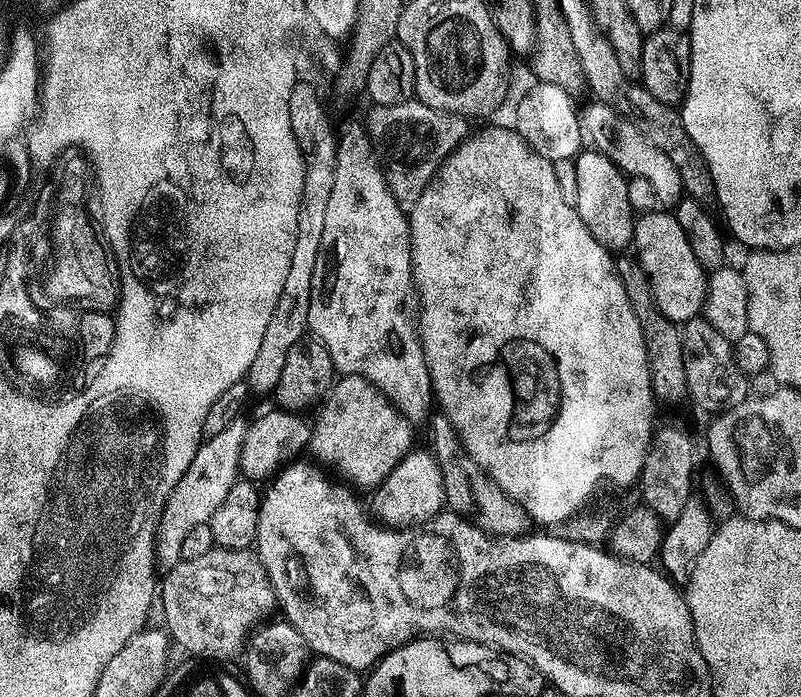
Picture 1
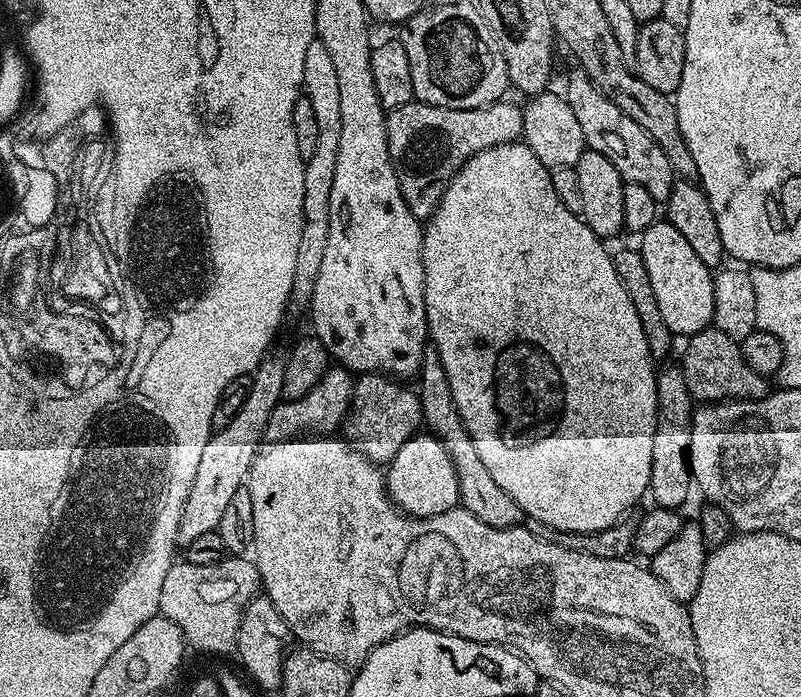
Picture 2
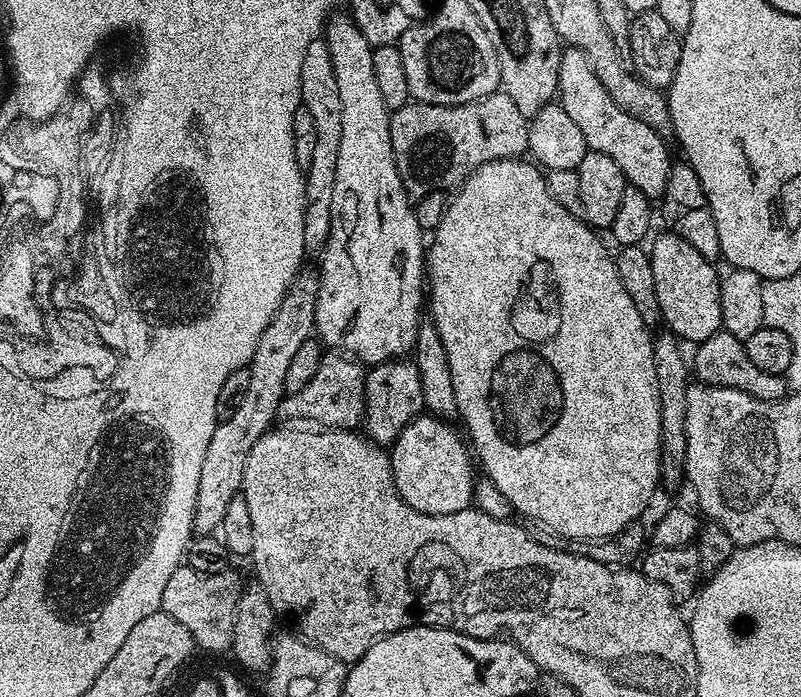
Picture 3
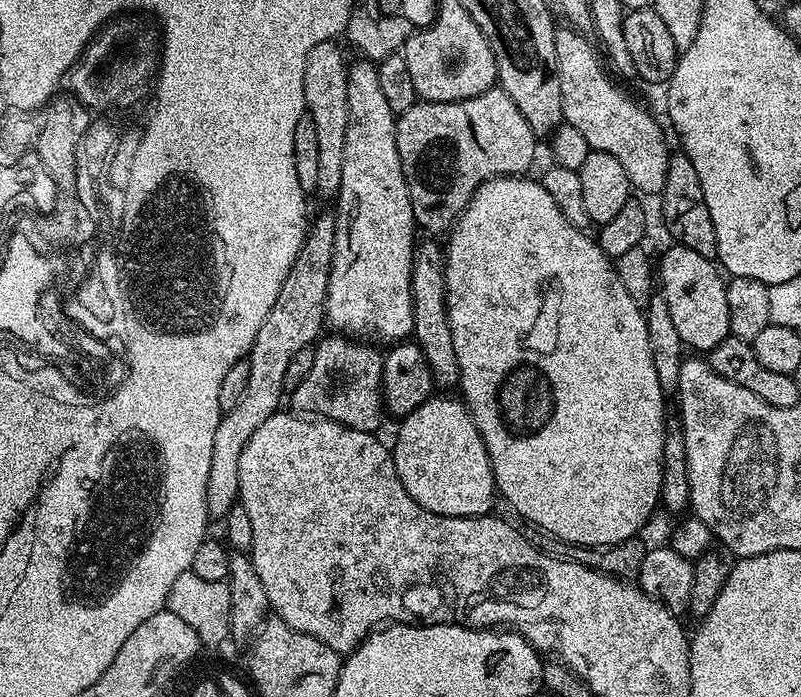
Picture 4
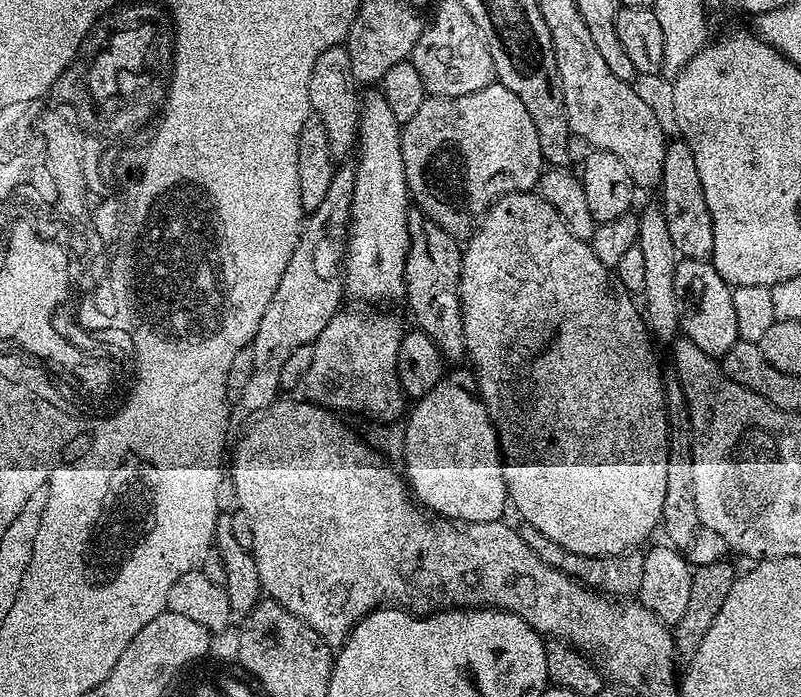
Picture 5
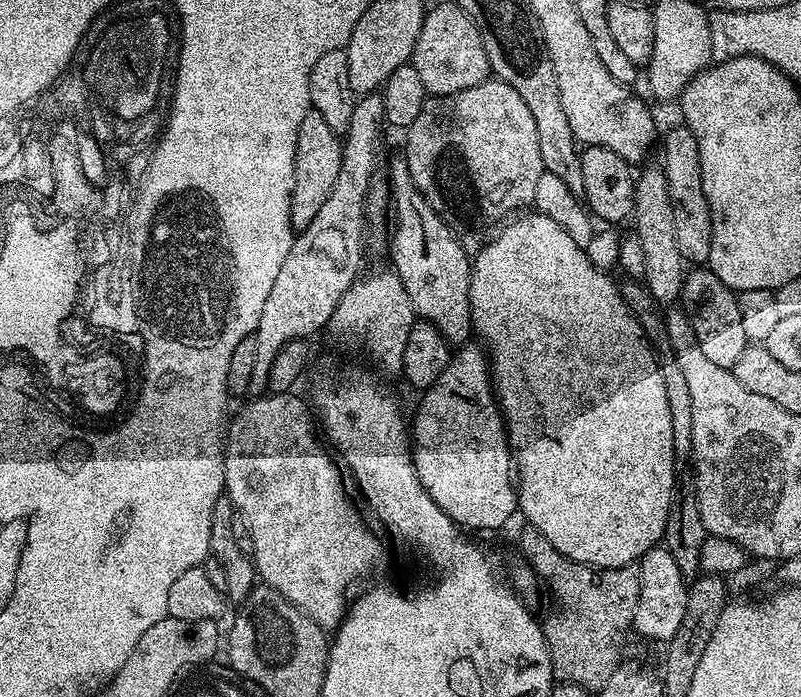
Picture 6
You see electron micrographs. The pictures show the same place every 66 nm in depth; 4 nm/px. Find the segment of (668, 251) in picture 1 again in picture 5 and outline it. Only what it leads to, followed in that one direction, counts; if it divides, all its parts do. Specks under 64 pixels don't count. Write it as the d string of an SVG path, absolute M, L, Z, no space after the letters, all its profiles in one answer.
M681 259L674 270L674 299L678 302L678 322L683 339L694 342L698 350L713 358L723 358L726 350L740 339L732 288L711 262Z

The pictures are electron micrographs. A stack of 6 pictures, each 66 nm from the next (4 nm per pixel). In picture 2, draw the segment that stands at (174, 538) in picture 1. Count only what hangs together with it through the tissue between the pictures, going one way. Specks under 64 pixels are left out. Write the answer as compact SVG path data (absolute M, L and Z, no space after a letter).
M269 355L260 361L260 365L251 373L252 385L250 394L246 394L246 402L242 402L242 410L230 418L230 426L212 433L202 450L202 458L198 462L198 471L194 474L194 486L190 486L190 494L186 498L186 506L182 514L182 522L178 526L176 544L192 544L203 536L212 536L217 531L219 519L226 511L230 498L238 489L245 487L248 471L257 452L265 439L264 431L270 422L270 414L282 402L282 382L285 361L279 356Z

